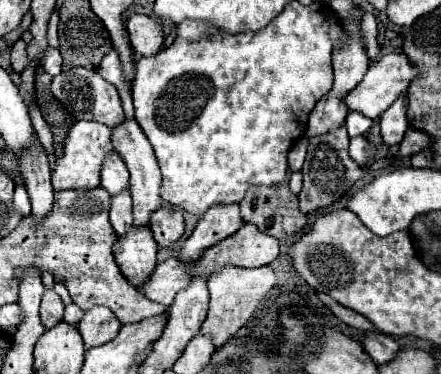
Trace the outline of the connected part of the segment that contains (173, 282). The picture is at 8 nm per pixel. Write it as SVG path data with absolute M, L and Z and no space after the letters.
M168 258L166 262L156 264L154 272L142 286L138 286L138 290L146 298L160 302L168 308L174 296L190 284L190 274L192 270L186 268L178 258Z

